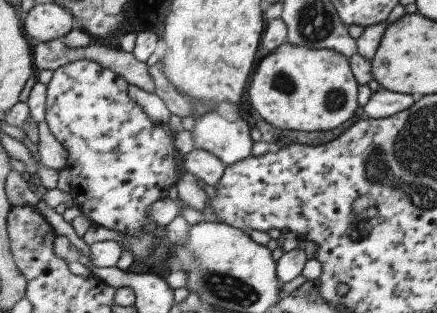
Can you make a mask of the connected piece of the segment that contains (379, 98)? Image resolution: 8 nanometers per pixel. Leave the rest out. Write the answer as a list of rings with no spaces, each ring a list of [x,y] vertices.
[[[379,88],[373,92],[363,107],[363,111],[368,118],[386,118],[399,112],[405,111],[409,106],[413,105],[416,96],[411,94],[400,94],[397,92],[389,92]]]

